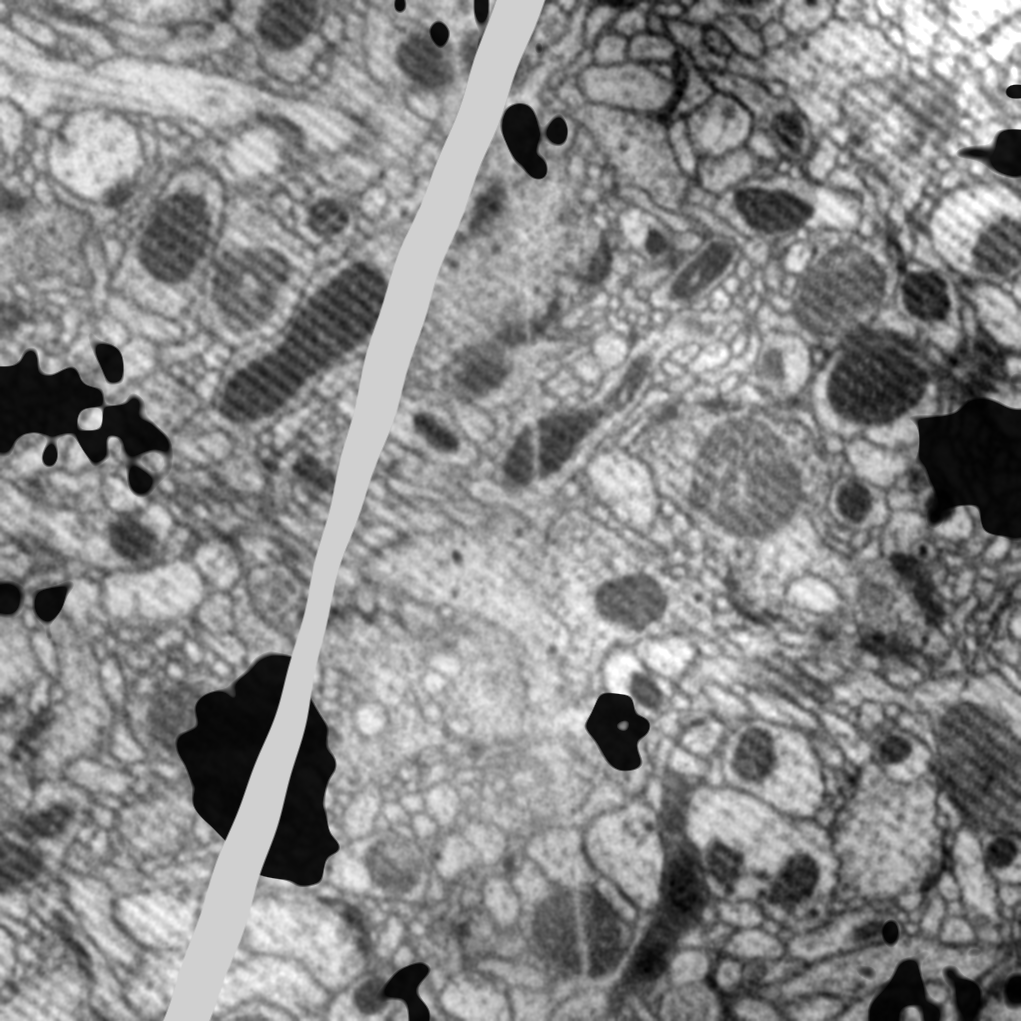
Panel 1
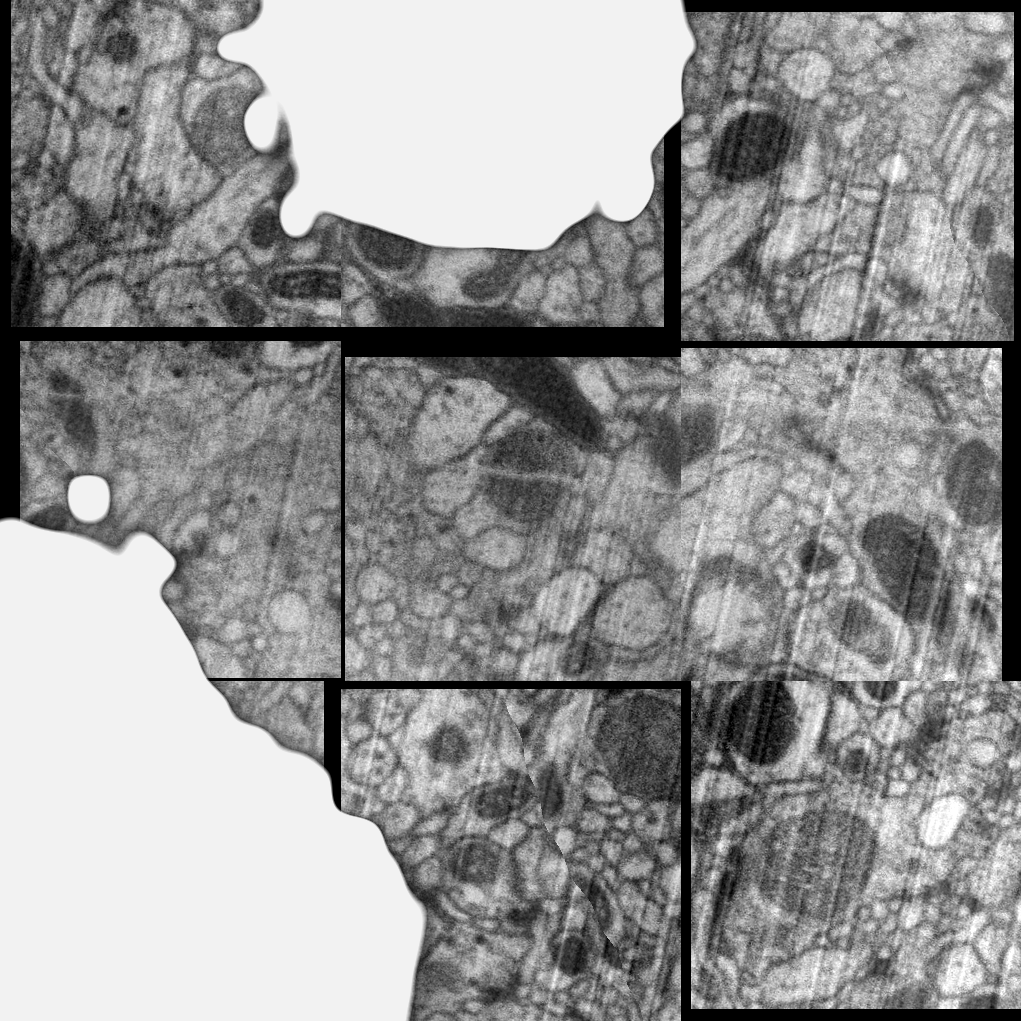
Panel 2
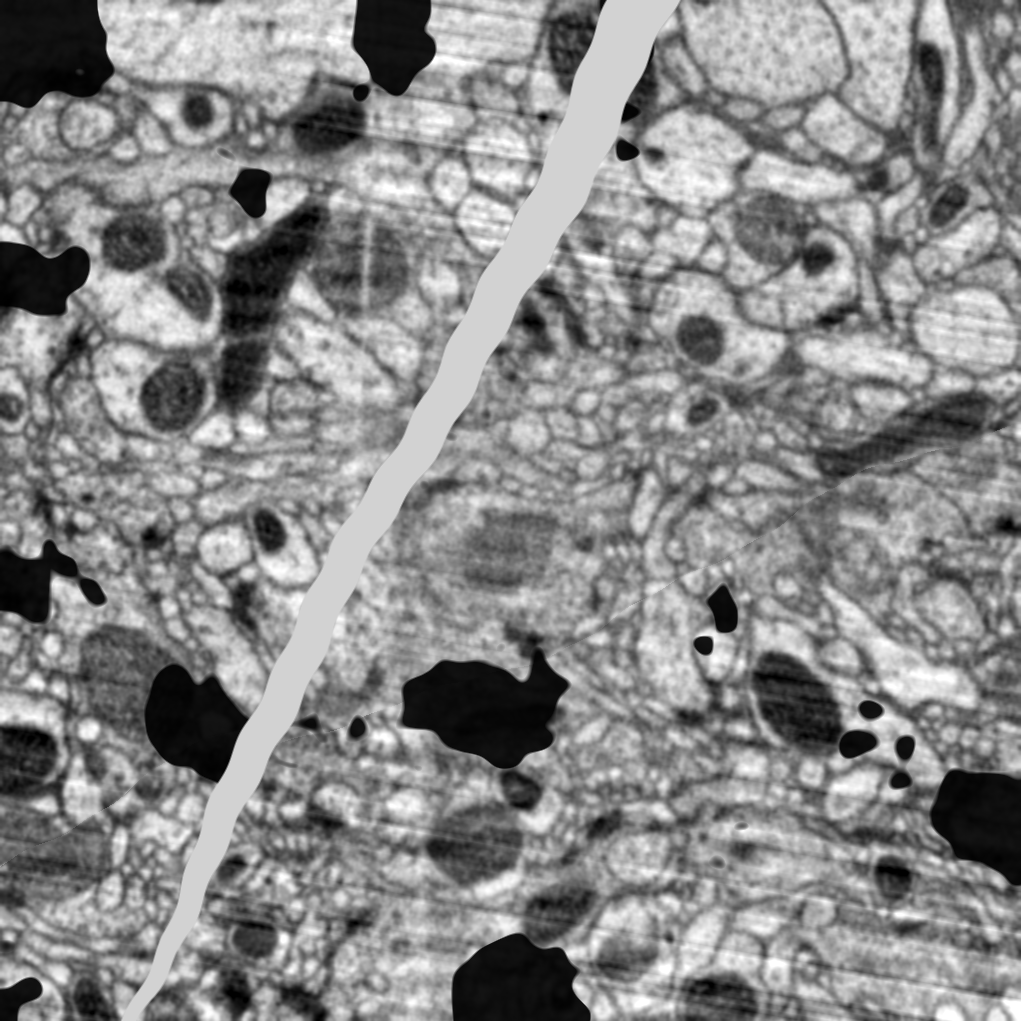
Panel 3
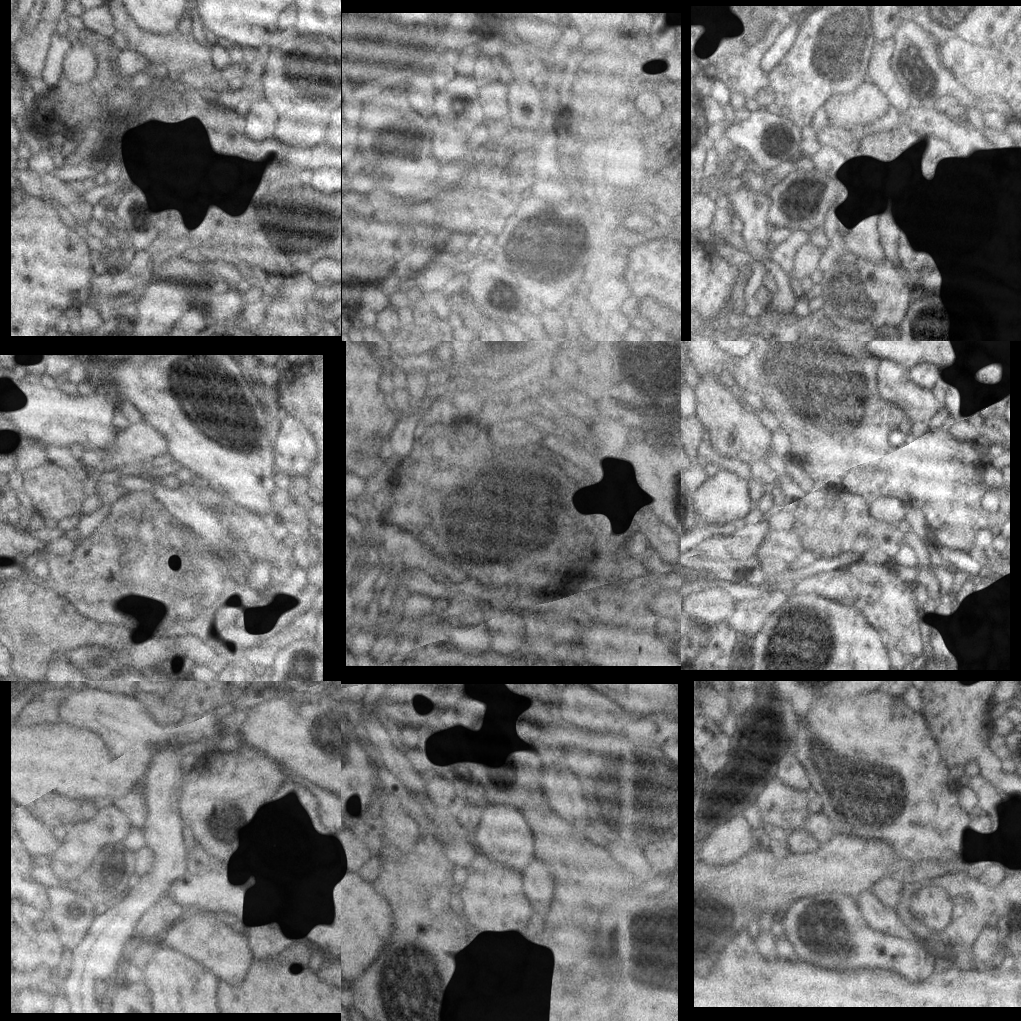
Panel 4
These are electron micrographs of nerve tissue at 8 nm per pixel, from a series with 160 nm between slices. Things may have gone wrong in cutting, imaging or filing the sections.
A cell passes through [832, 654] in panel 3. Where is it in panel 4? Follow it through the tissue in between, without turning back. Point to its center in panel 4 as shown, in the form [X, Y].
[138, 444]

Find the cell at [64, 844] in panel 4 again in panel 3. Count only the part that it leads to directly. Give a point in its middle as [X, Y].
[944, 255]

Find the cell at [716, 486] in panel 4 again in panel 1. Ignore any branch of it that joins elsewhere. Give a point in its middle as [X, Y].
[671, 656]

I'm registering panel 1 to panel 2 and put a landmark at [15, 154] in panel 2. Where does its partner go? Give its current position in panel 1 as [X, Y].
[128, 833]

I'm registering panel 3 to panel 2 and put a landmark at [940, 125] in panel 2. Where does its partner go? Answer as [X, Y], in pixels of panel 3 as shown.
[758, 512]

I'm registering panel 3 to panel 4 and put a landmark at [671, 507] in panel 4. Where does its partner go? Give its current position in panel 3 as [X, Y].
[291, 549]

